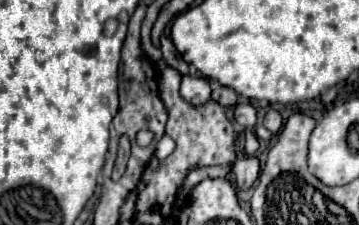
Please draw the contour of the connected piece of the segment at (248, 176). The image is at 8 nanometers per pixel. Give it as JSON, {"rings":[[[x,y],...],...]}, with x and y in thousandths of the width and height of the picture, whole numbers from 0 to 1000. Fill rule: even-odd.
{"rings":[[[674,698],[652,724],[652,787],[657,787],[657,831],[663,840],[696,840],[708,804],[719,796],[724,769],[724,724],[713,698]]]}

